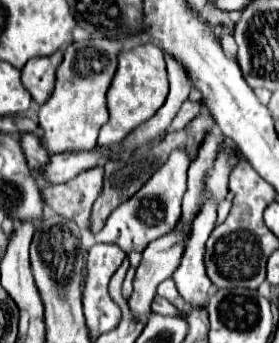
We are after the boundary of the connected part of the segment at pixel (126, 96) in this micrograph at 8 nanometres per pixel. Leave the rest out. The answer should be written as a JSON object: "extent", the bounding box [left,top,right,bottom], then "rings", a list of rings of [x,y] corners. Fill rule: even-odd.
{"extent":[98,42,168,146],"rings":[[[148,42],[132,50],[122,50],[118,54],[116,76],[108,90],[110,120],[100,130],[98,146],[122,142],[134,128],[138,128],[158,112],[158,108],[164,104],[166,94],[168,94],[168,76],[166,76],[166,62],[162,48]]]}

